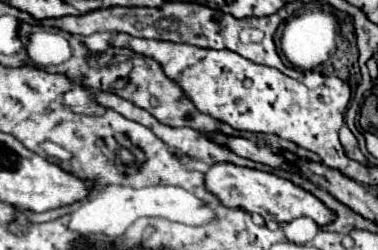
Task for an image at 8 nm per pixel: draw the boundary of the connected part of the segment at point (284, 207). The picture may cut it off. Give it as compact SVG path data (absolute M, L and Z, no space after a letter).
M215 164L209 168L205 174L205 184L207 190L213 192L221 204L229 208L241 208L251 214L261 214L267 222L291 222L299 216L311 218L317 226L327 226L333 222L335 214L311 192L295 186L291 180L279 178L273 172L263 172L263 170L253 170L253 168L241 168L235 164Z

